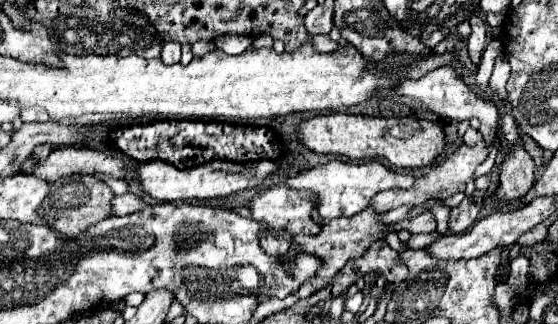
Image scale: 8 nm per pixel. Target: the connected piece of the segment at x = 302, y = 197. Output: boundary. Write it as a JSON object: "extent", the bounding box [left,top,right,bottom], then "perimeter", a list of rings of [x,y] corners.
{"extent":[252,186,322,256],"perimeter":[[[272,186],[264,192],[260,192],[252,202],[252,218],[266,224],[268,232],[262,236],[262,248],[274,256],[284,256],[292,244],[294,236],[298,234],[318,234],[322,228],[312,220],[312,210],[316,208],[316,196],[306,190],[294,190],[290,186]]]}

